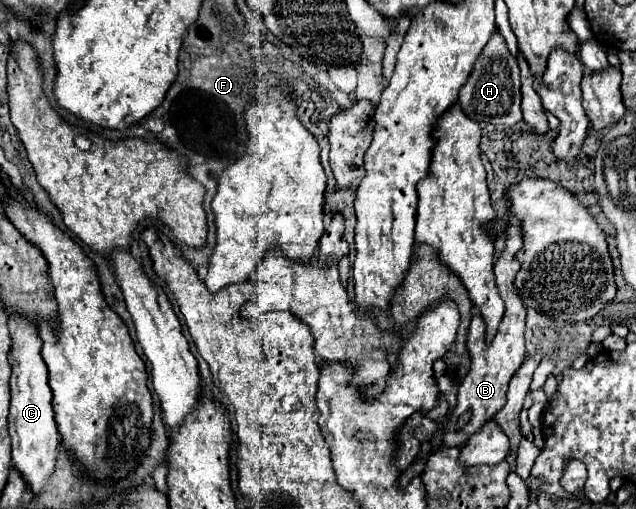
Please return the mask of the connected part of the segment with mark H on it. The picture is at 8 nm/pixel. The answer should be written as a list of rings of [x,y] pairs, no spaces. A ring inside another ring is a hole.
[[[494,32],[488,44],[484,46],[480,58],[476,60],[476,66],[460,90],[460,106],[462,112],[480,122],[480,124],[516,124],[522,120],[520,112],[520,70],[516,60],[506,48],[504,38]],[[516,86],[516,88],[512,88]]]

